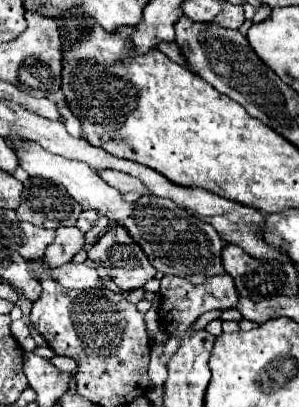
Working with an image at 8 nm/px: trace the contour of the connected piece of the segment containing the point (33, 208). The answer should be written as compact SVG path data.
M28 178L22 190L22 204L16 208L16 216L22 222L30 222L42 228L74 226L82 206L60 186L42 178Z

